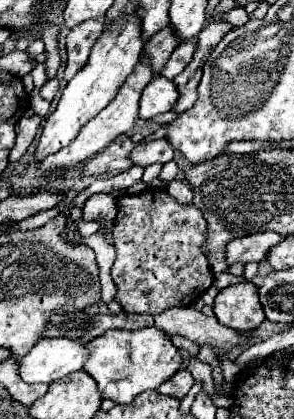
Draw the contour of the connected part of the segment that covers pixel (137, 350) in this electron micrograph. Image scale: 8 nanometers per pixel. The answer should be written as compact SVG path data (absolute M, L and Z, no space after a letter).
M137 329L137 331L107 331L93 341L89 341L91 353L87 357L87 371L99 385L103 399L113 399L115 403L131 403L139 393L147 389L157 389L173 373L181 369L181 351L171 343L171 339L155 329Z

